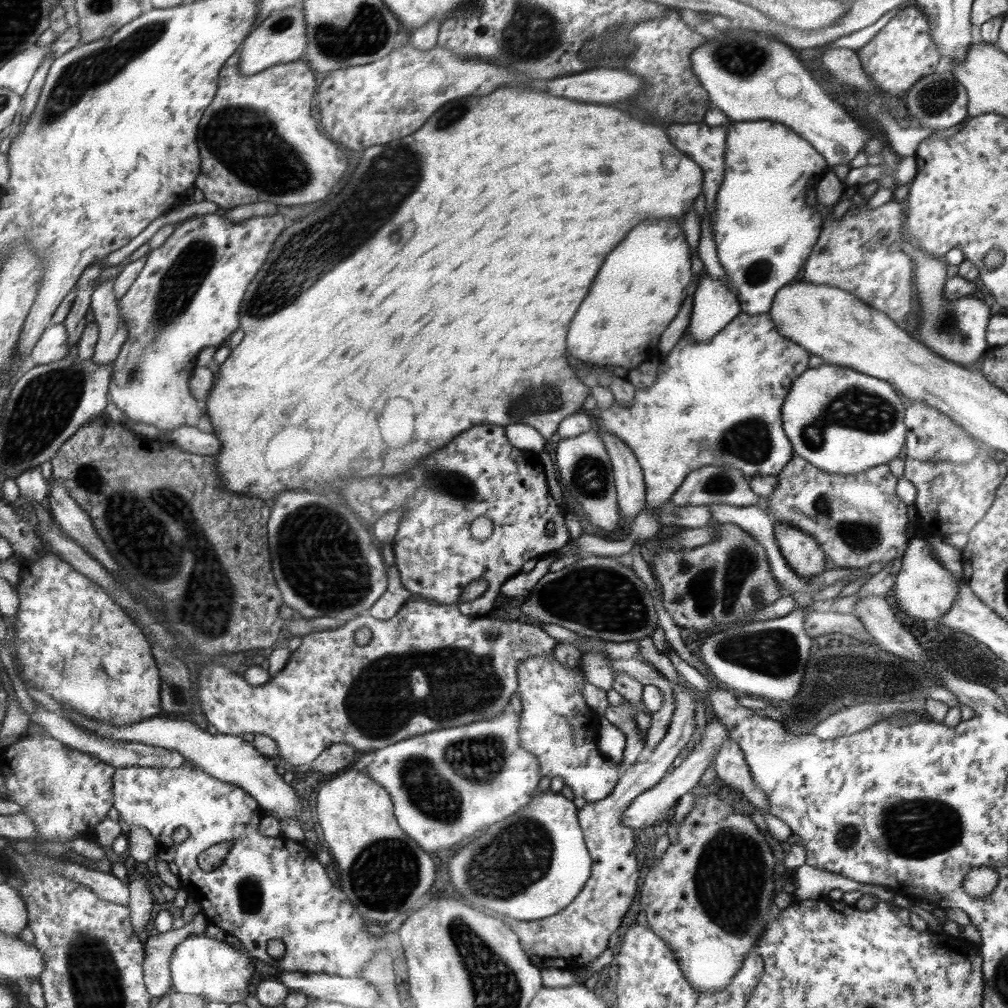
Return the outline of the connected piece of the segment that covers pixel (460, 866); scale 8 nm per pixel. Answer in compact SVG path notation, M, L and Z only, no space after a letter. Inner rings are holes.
M539 793L528 805L488 827L488 830L456 850L448 860L448 876L452 886L462 894L470 907L494 910L496 915L510 916L516 920L541 920L567 908L584 888L591 876L591 855L586 847L583 832L578 822L578 809L573 800L561 793Z

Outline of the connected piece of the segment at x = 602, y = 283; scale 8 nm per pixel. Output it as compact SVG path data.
M654 220L632 228L632 232L606 256L588 296L578 308L568 330L568 352L580 361L593 364L598 370L612 365L630 371L656 356L660 336L678 314L687 296L686 287L692 282L690 258L686 238L678 224Z

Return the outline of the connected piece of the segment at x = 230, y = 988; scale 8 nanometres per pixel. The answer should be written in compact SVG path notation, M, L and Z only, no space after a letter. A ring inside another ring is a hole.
M205 934L192 935L176 944L170 958L172 991L180 994L202 996L206 1002L246 1002L248 986L256 972L252 954L230 946L224 940L210 938Z

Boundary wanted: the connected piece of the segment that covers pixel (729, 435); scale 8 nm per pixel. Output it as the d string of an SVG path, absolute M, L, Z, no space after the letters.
M741 312L708 343L683 334L670 353L659 357L656 382L647 389L635 389L629 404L623 406L615 401L608 409L591 412L593 422L599 422L597 431L603 429L624 442L642 468L646 484L645 508L634 517L630 538L651 544L664 533L658 512L671 501L689 472L704 466L736 468L746 477L776 476L782 471L794 455L781 422L782 404L793 380L808 369L810 356L806 349L778 333L769 313L750 315Z

